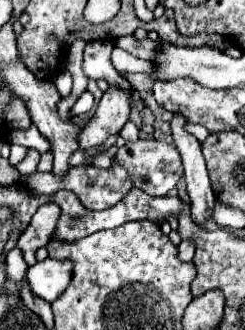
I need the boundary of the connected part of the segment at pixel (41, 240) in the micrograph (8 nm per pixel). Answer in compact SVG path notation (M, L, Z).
M47 203L31 219L31 225L25 229L25 233L19 237L17 247L23 253L23 259L27 265L35 265L35 251L39 247L45 247L51 241L51 233L55 229L55 221L59 217L59 207L55 203Z

